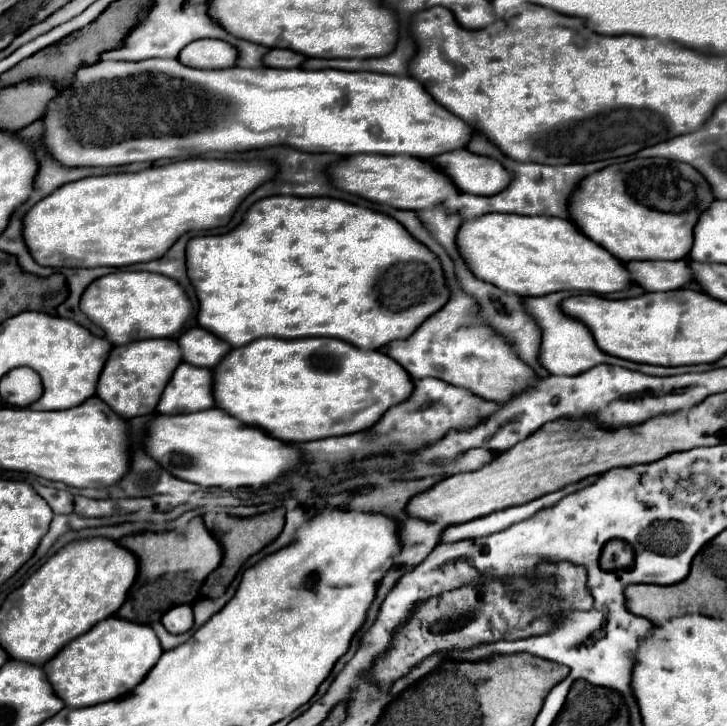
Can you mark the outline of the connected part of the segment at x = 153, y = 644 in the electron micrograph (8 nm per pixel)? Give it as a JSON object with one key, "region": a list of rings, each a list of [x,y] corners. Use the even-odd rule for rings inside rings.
{"region":[[[117,617],[103,619],[85,635],[73,639],[43,665],[43,671],[59,699],[63,699],[65,707],[79,709],[91,707],[97,703],[113,701],[129,691],[133,691],[147,671],[159,661],[163,649],[155,631],[147,625],[135,625]]]}

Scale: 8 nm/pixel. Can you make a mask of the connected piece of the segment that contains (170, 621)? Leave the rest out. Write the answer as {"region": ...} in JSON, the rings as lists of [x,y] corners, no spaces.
{"region":[[[179,605],[179,607],[173,607],[171,611],[167,611],[161,619],[161,623],[165,625],[165,629],[173,635],[179,635],[179,633],[185,633],[193,627],[193,609],[191,605]]]}

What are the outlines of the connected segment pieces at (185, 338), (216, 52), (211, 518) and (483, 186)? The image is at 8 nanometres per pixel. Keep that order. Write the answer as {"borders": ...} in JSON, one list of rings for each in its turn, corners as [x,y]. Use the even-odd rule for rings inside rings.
{"borders":[[[[191,327],[187,329],[179,339],[177,339],[181,351],[183,351],[183,361],[191,363],[195,367],[217,367],[219,361],[231,351],[233,347],[229,343],[223,343],[217,335],[203,327]]],[[[199,39],[189,43],[181,53],[179,61],[195,69],[227,69],[235,67],[239,53],[227,41],[219,39]]],[[[275,509],[263,515],[255,515],[255,517],[247,517],[247,519],[239,519],[239,517],[223,517],[219,513],[209,513],[205,515],[205,523],[207,529],[211,531],[211,535],[219,541],[219,545],[223,547],[223,561],[221,565],[207,577],[207,583],[203,583],[201,587],[201,597],[207,599],[217,599],[227,585],[233,581],[235,573],[239,571],[239,567],[255,553],[259,553],[267,543],[275,541],[279,537],[279,533],[283,531],[283,523],[285,523],[285,511],[283,509]]],[[[467,149],[437,155],[435,159],[429,159],[429,163],[445,171],[459,191],[473,195],[497,195],[507,183],[511,183],[511,175],[507,175],[507,169],[501,167],[497,159]]]]}

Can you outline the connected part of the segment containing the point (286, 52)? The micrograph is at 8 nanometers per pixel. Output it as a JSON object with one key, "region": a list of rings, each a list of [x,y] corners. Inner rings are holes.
{"region":[[[271,49],[267,55],[265,55],[265,65],[267,67],[277,67],[277,69],[295,69],[295,67],[301,67],[303,61],[307,57],[305,55],[299,55],[291,49]]]}

